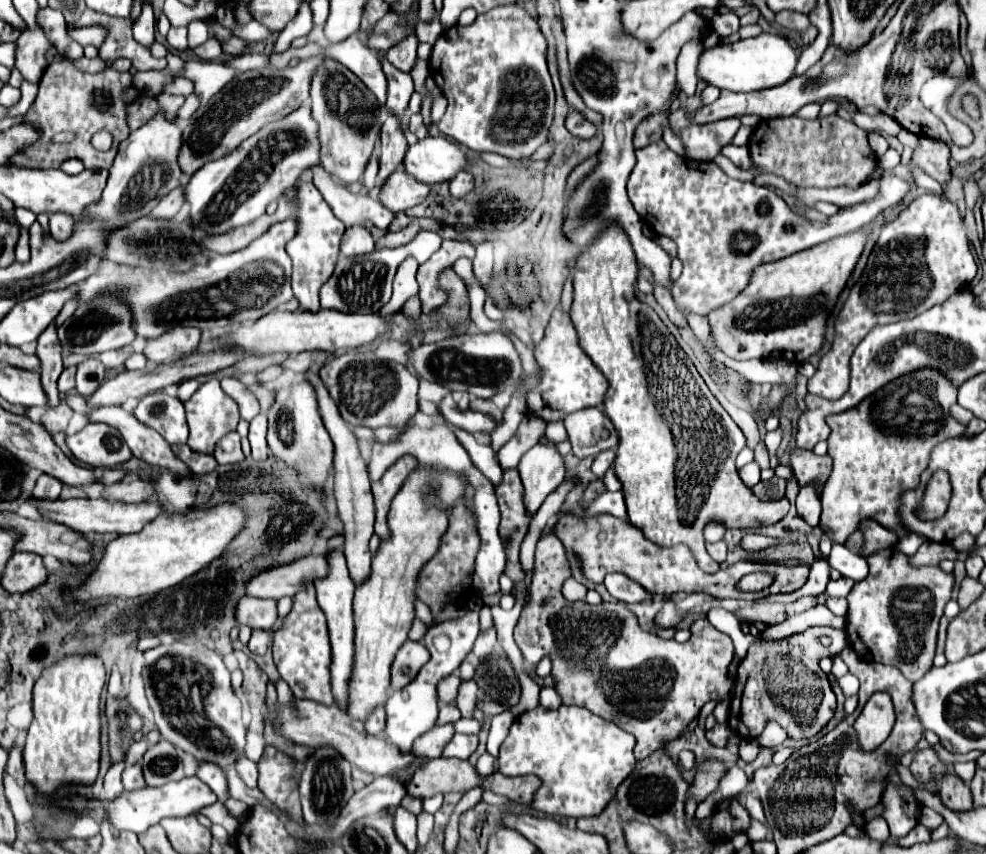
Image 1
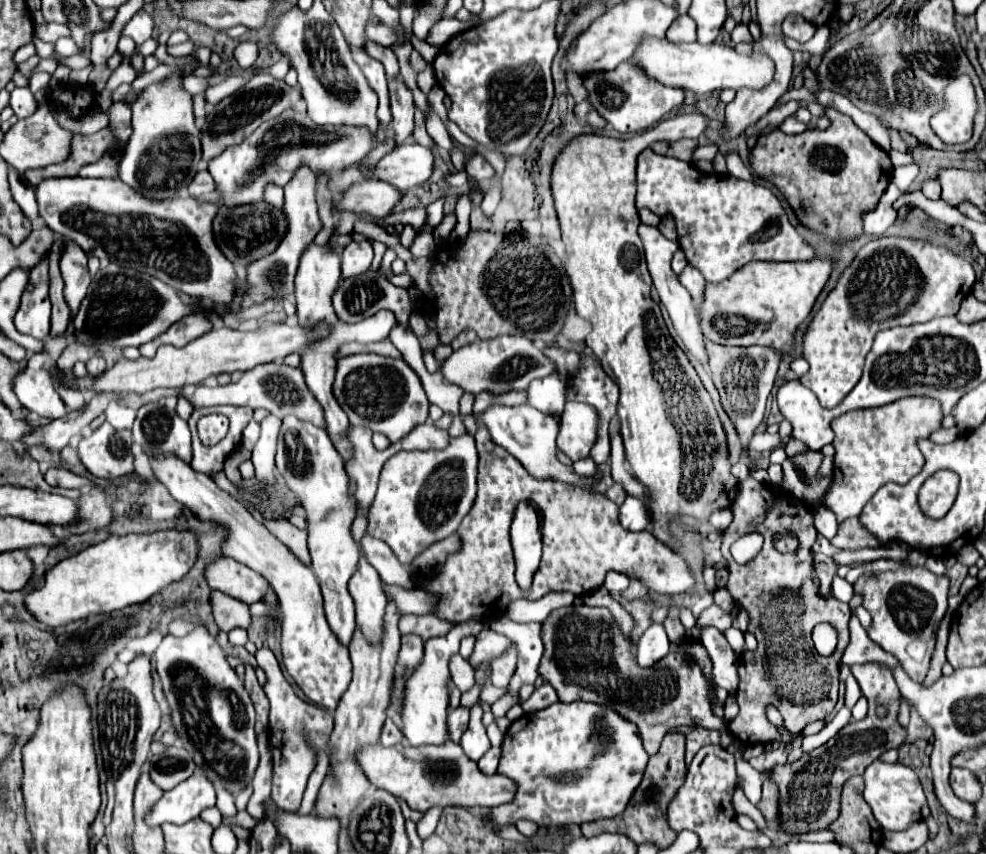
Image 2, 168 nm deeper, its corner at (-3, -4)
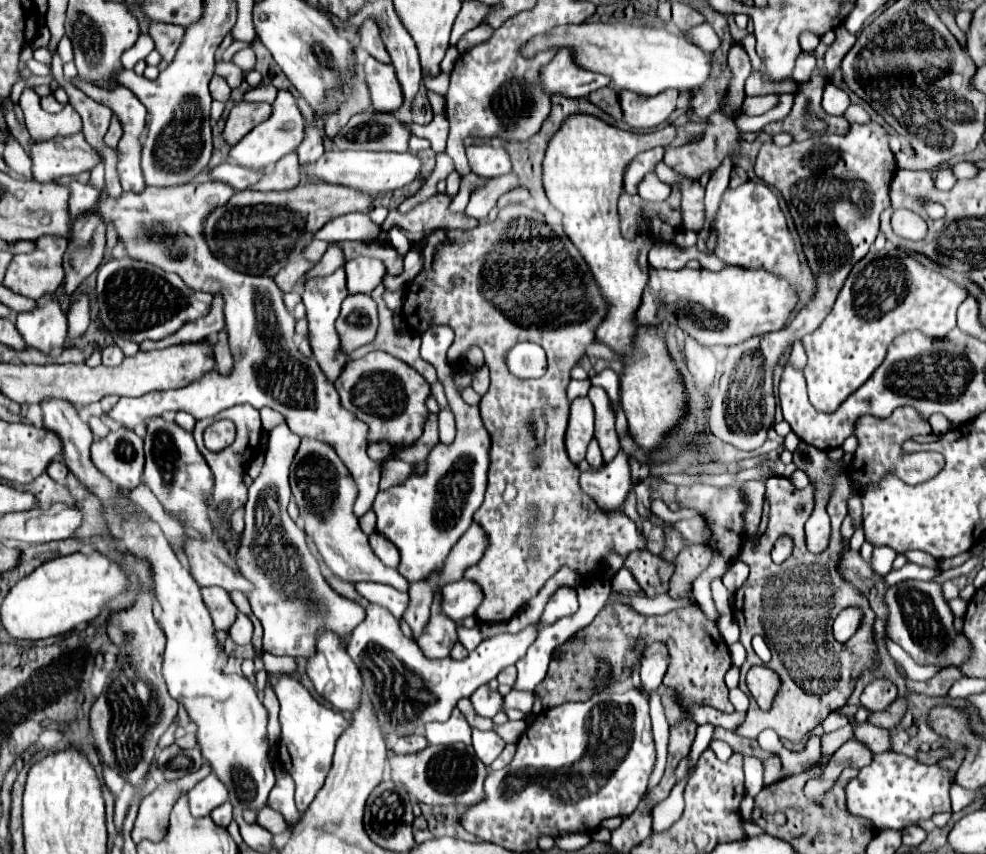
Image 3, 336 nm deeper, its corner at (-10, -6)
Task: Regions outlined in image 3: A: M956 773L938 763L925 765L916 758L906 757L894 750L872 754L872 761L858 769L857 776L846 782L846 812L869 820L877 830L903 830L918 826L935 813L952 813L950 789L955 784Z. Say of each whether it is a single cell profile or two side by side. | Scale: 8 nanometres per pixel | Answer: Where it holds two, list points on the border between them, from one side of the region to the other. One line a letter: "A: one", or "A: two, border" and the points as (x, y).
A: one

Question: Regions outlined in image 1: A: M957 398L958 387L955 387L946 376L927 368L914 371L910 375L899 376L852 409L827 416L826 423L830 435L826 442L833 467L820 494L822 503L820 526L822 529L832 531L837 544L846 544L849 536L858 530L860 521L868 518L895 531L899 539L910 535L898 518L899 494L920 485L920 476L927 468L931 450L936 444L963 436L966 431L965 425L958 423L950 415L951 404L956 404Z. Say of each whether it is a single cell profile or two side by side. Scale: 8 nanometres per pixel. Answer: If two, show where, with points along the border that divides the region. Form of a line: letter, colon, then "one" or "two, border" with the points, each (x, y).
A: one

